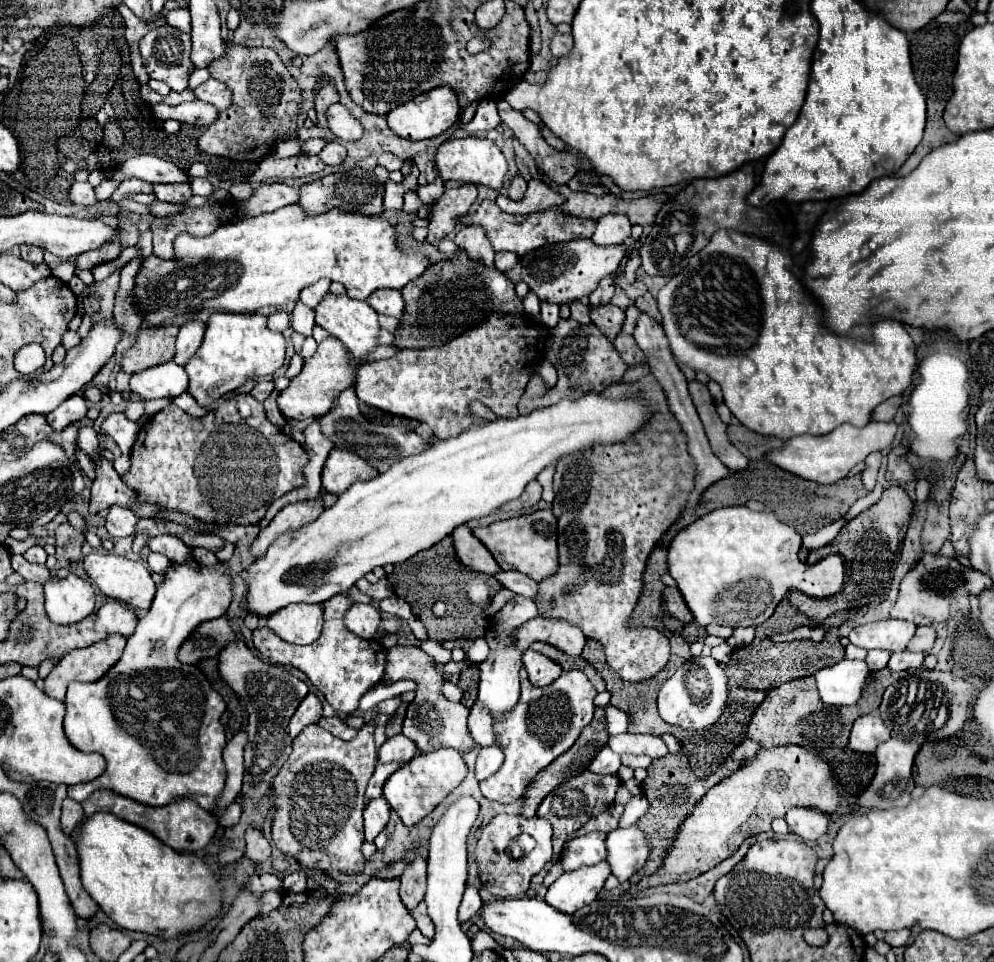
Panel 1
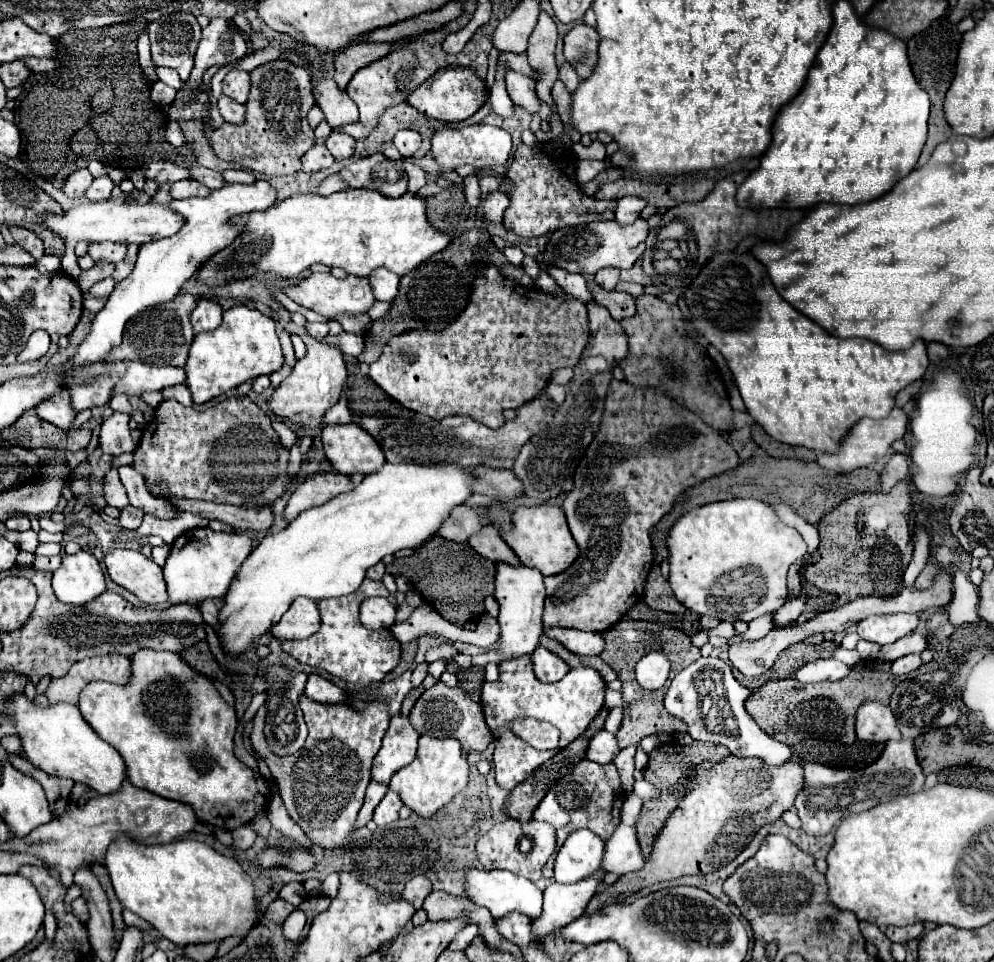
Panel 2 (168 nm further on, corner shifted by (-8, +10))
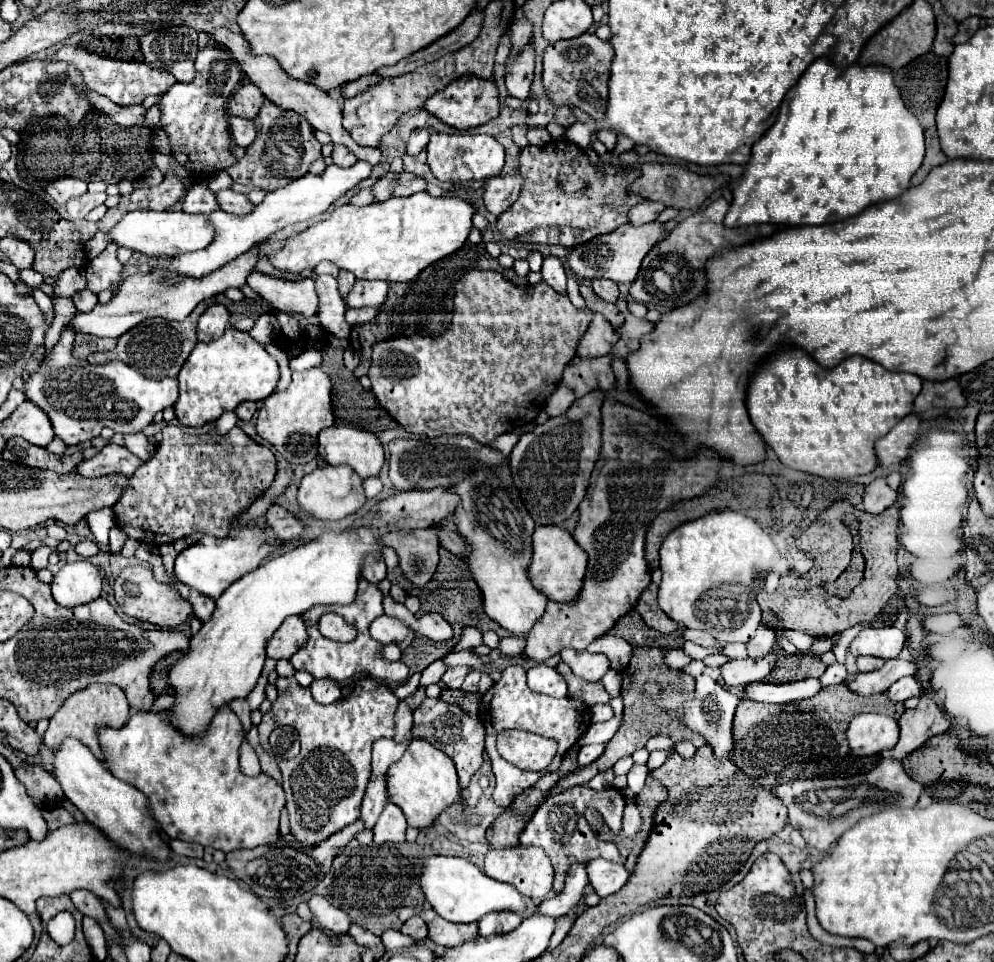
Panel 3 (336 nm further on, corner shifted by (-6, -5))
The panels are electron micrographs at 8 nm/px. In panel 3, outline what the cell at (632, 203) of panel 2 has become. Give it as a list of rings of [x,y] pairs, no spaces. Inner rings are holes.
[[[643,201],[639,205],[635,205],[629,211],[629,221],[633,225],[643,225],[643,223],[651,223],[657,219],[657,215],[665,209],[665,203],[657,203],[657,201]]]

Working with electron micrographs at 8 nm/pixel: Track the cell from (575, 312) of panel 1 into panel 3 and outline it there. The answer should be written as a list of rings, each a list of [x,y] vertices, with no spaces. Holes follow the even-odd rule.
[[[553,255],[545,257],[543,267],[541,267],[541,275],[543,275],[543,281],[549,283],[553,289],[557,289],[559,293],[565,293],[567,275],[563,269],[563,261],[559,257],[553,257]]]

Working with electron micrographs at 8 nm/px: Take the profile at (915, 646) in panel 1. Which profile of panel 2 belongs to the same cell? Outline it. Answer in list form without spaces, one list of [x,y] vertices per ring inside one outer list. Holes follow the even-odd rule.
[[[915,630],[903,638],[899,638],[897,642],[883,646],[877,660],[879,662],[893,662],[905,654],[921,654],[925,648],[927,648],[927,636]]]

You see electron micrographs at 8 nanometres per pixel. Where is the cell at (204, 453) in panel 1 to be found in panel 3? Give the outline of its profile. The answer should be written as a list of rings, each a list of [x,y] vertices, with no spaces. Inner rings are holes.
[[[167,423],[159,449],[129,479],[131,487],[113,505],[113,515],[131,539],[147,545],[167,545],[191,533],[227,537],[231,519],[269,489],[275,473],[273,451],[257,445],[239,427],[227,435],[189,435],[185,427]]]

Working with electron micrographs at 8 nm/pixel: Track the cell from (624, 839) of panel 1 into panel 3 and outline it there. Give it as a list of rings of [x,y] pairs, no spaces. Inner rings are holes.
[[[593,859],[587,863],[589,873],[589,885],[599,897],[607,897],[617,893],[629,879],[629,871],[623,867],[623,863],[613,863],[607,859]]]

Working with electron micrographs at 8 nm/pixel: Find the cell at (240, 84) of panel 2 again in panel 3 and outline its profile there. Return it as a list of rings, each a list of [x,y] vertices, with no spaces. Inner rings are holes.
[[[241,85],[227,101],[227,113],[235,115],[235,117],[243,117],[243,119],[255,119],[257,111],[261,109],[263,103],[263,95],[261,91],[257,91],[257,87],[253,85]]]

